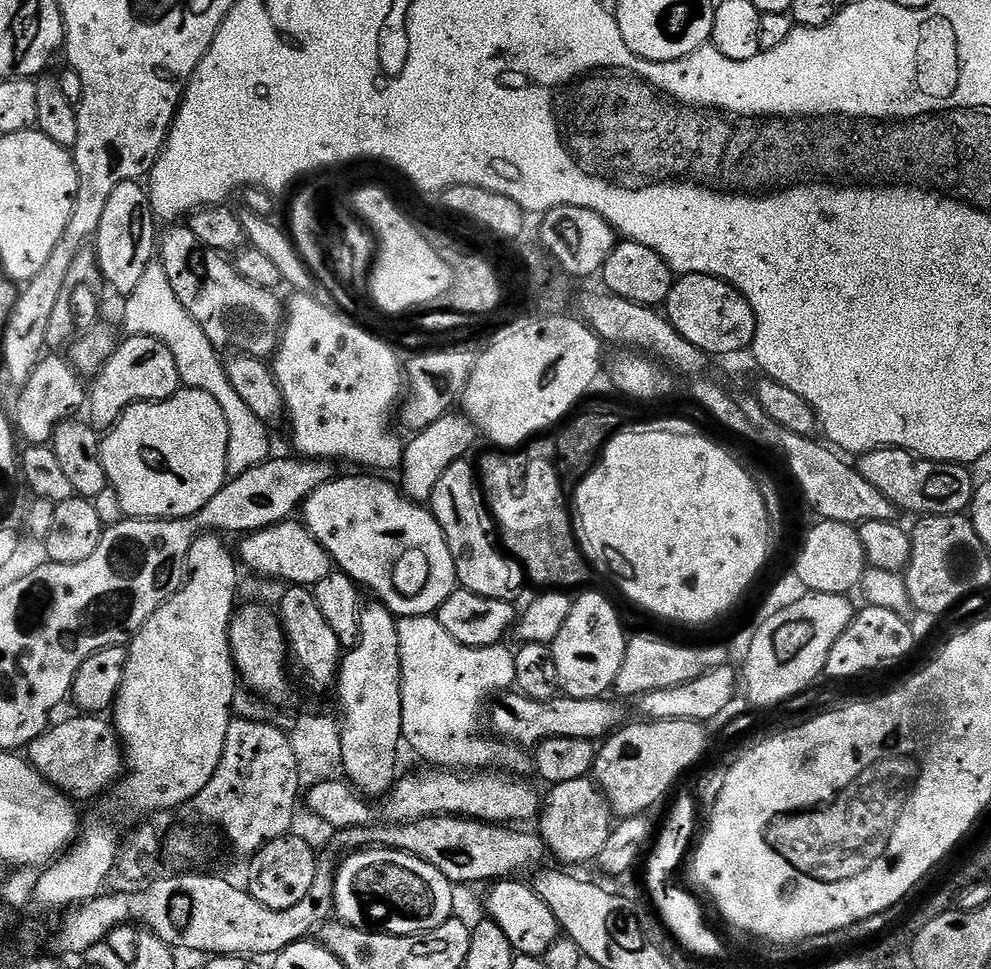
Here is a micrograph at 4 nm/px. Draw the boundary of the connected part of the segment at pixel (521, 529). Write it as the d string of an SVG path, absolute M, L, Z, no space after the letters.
M544 444L531 448L515 454L484 456L480 464L478 460L478 480L488 510L503 547L520 563L531 583L541 584L544 590L583 589L590 564L576 538L569 489L556 472L553 449Z

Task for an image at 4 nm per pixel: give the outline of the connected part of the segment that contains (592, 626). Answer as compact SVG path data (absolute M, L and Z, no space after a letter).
M581 591L573 599L570 618L566 618L566 626L558 630L558 638L550 645L560 679L559 691L576 700L599 700L613 691L629 642L615 606L602 593L588 591Z

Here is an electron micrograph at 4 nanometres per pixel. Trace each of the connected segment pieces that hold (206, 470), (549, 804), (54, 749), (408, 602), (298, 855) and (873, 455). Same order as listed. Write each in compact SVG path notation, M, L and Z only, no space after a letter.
M184 388L182 394L171 396L167 402L135 404L126 409L122 414L120 421L118 421L115 426L108 429L106 435L100 441L102 466L108 475L109 485L118 494L118 502L122 502L122 510L124 511L125 517L139 518L141 520L185 520L188 516L194 515L198 510L202 510L202 506L206 506L206 502L210 502L210 498L214 498L214 494L218 494L218 490L222 490L222 486L229 479L229 438L230 430L228 429L228 423L226 422L226 414L222 414L222 406L218 406L214 402L214 398L210 398L202 390Z
M588 778L554 784L547 791L538 817L538 835L545 849L564 864L591 865L602 854L602 846L606 846L606 838L610 838L614 827L614 813L607 798Z
M76 714L73 720L53 723L26 749L27 759L36 772L73 802L92 800L102 795L126 771L120 738L116 735L115 727L105 720L96 714Z
M360 474L364 476L344 476L341 478L333 478L326 486L318 486L318 490L314 490L314 494L310 494L310 498L306 498L306 502L302 505L302 523L308 529L314 539L328 552L328 557L332 559L333 565L339 571L344 572L355 582L361 589L373 592L375 599L379 603L384 604L392 611L393 616L403 618L406 616L431 616L439 613L442 602L446 602L446 598L450 598L450 594L457 591L458 581L456 579L456 567L454 566L454 558L450 554L450 546L446 542L446 538L442 534L442 526L438 526L436 517L432 515L427 507L421 506L415 500L407 500L395 483L387 484L387 479L377 478L372 474Z
M287 834L270 841L250 860L252 865L248 868L246 890L270 910L290 910L290 906L298 906L298 902L302 902L302 898L310 894L310 886L314 886L318 852L315 852L302 837L294 835Z
M879 448L859 457L858 470L874 490L886 494L901 513L913 512L913 517L958 516L972 507L974 483L967 467L943 464L937 460L922 460L901 448Z

